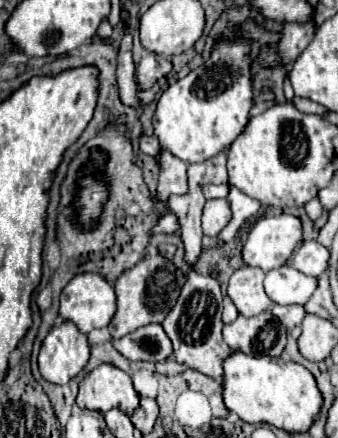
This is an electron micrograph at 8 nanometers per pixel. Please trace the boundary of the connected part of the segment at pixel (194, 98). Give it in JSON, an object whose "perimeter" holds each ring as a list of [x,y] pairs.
{"perimeter":[[[238,26],[234,38],[218,38],[212,54],[186,78],[168,86],[154,112],[154,134],[160,146],[184,162],[202,164],[220,154],[244,132],[254,106],[254,82],[250,68],[252,38],[244,38]]]}

